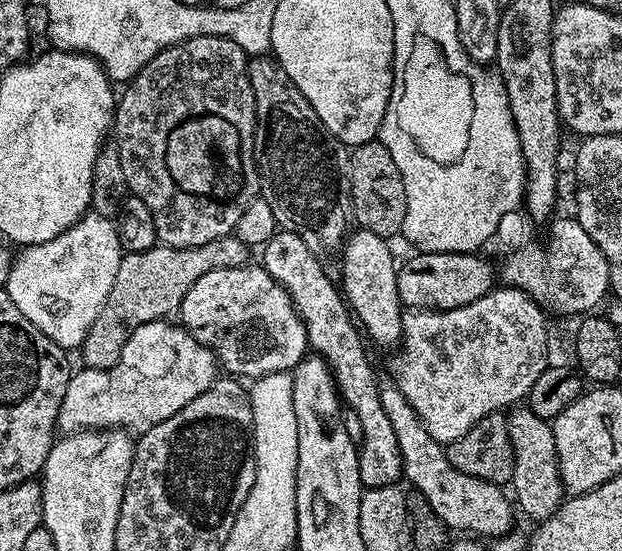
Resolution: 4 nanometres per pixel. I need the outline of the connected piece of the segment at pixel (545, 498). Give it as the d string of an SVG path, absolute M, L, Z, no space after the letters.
M518 404L508 411L507 432L511 436L511 448L515 456L511 483L512 497L520 513L522 510L527 517L534 518L534 523L540 524L550 518L567 497L559 472L553 427L546 419L535 416L535 412L531 412L528 405Z

